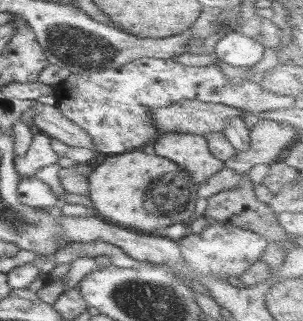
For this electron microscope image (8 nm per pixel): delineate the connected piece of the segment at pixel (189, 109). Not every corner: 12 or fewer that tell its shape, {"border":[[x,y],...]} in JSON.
{"border":[[197,100],[149,110],[158,134],[204,138],[240,109]]}

